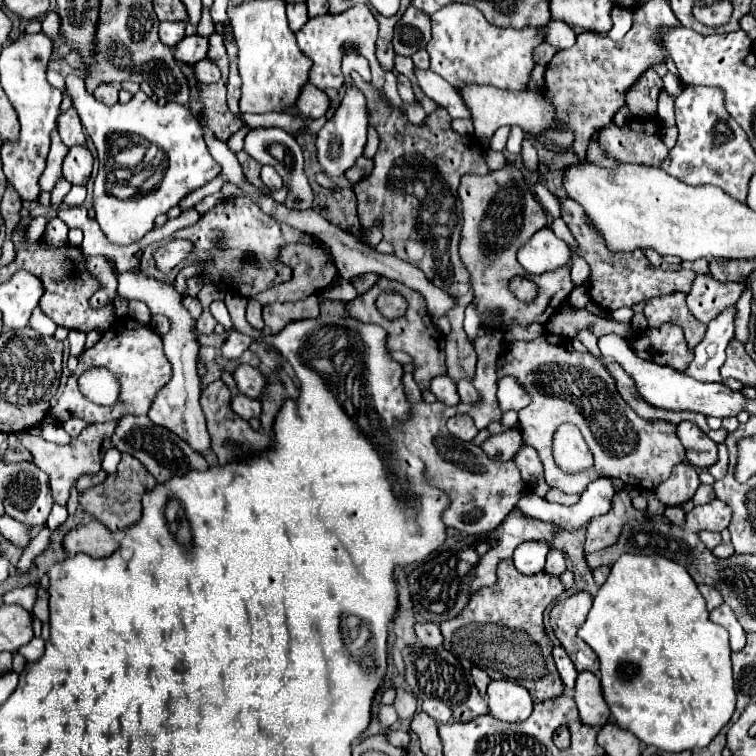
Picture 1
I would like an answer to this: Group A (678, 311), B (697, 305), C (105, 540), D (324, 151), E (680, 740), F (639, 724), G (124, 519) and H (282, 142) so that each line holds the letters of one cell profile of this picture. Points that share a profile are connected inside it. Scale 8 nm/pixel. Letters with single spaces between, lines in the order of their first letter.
A
B
C
D
E F
G
H

